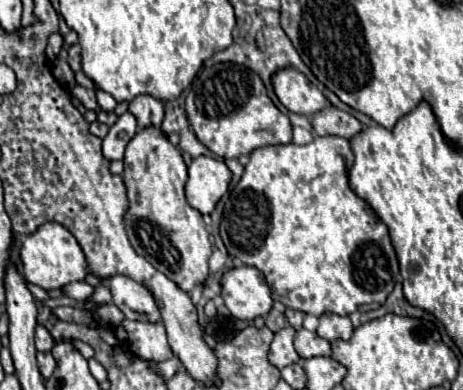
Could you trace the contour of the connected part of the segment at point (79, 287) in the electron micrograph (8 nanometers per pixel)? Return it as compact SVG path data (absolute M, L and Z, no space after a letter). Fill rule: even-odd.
M77 282L77 284L67 284L65 288L61 288L61 292L73 300L85 300L89 294L93 294L93 286L85 282Z

